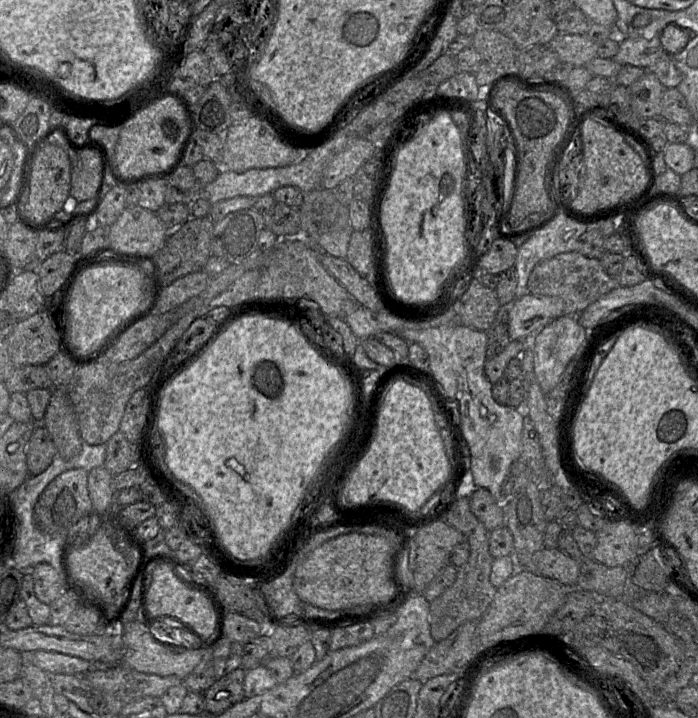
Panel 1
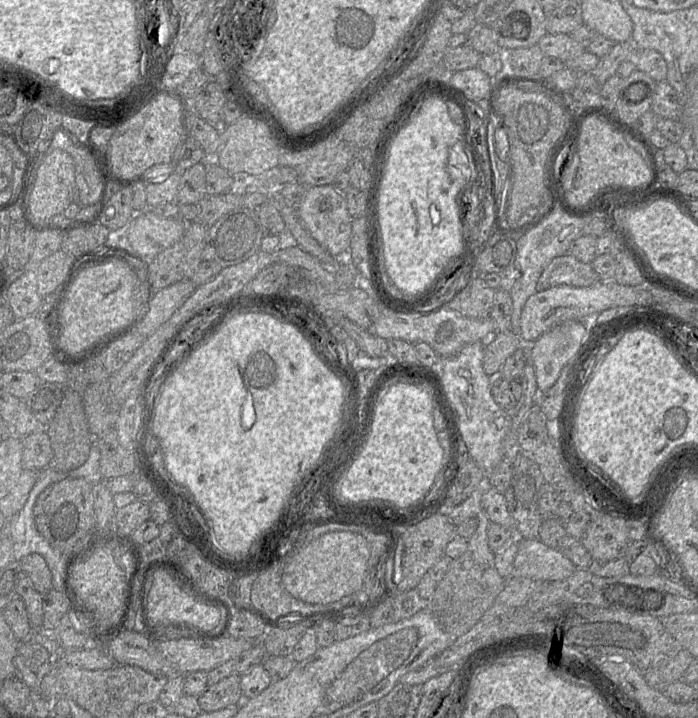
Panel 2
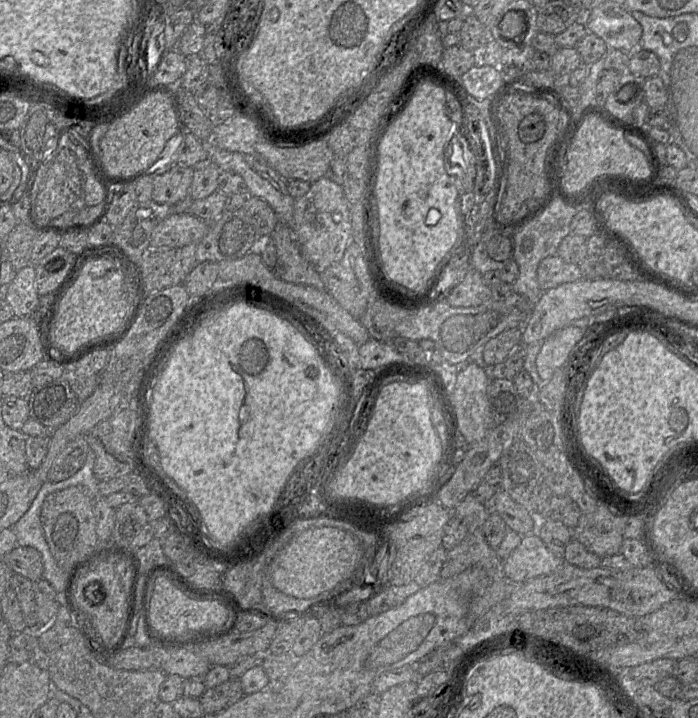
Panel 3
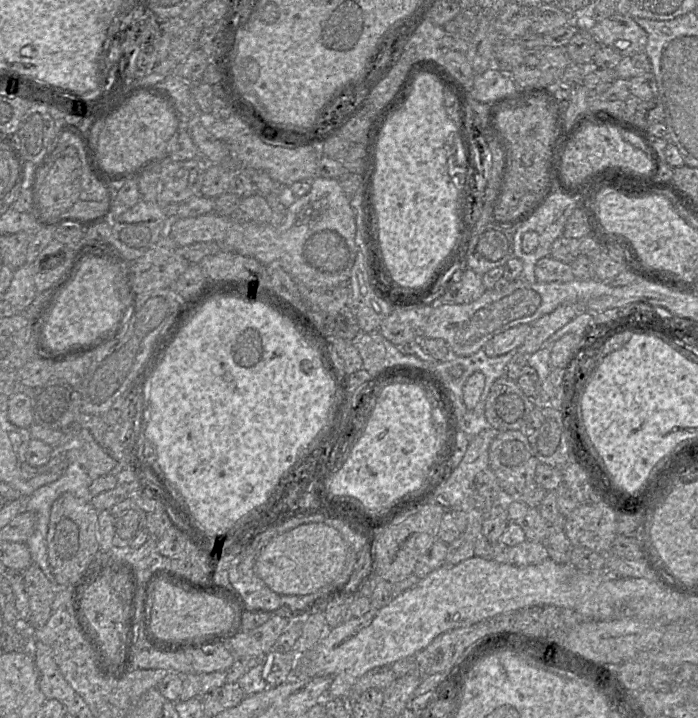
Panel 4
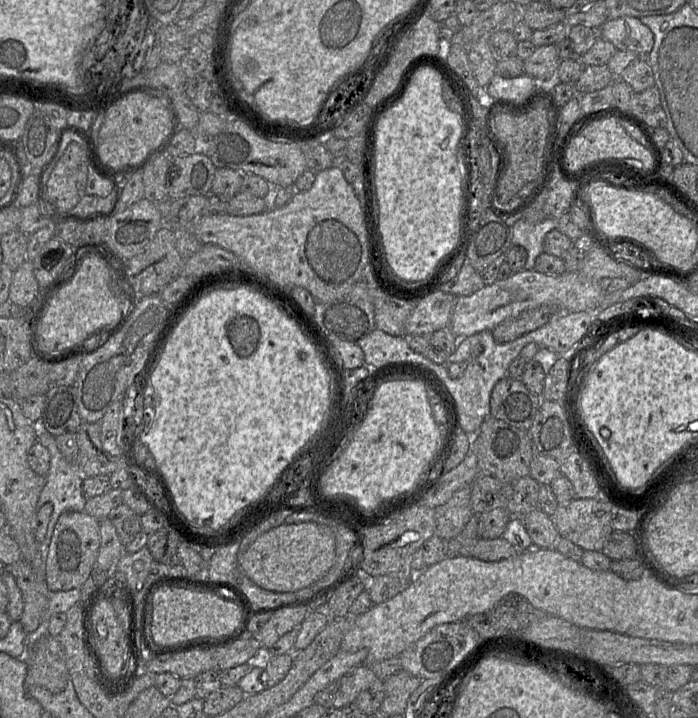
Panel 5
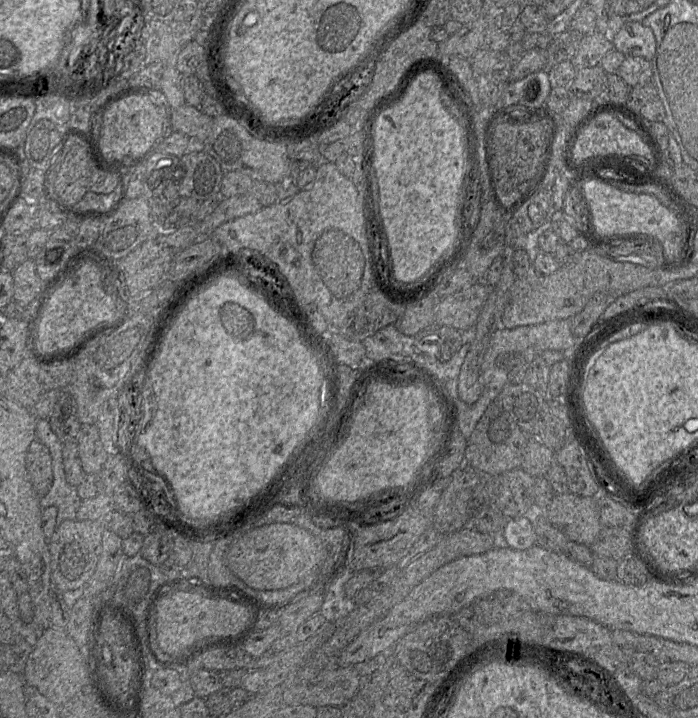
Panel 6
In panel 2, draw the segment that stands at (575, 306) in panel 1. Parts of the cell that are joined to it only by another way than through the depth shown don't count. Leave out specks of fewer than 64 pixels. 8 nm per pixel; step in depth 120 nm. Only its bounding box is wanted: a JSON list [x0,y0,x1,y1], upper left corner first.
[536,254,601,291]

